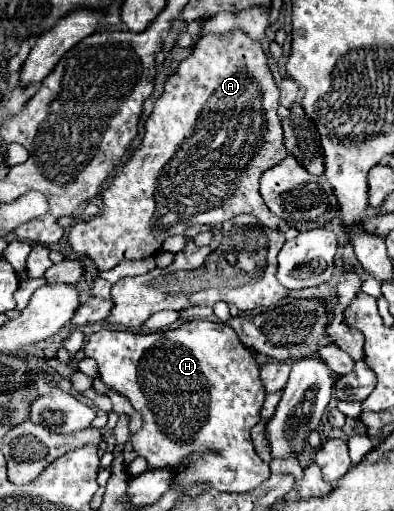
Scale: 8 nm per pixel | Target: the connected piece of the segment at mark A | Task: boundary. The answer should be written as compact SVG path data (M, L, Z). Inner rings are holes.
M239 28L225 34L201 36L193 52L179 62L177 72L167 78L165 94L159 96L147 118L141 146L115 170L109 186L103 190L103 212L71 226L67 242L73 252L91 260L97 270L109 270L121 260L145 260L153 256L169 236L183 234L193 224L219 224L239 214L249 214L263 226L277 230L279 218L267 210L259 194L261 174L287 156L277 108L279 88L259 40L249 38ZM197 130L199 140L191 140Z

